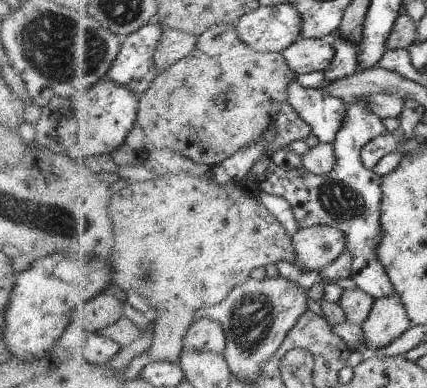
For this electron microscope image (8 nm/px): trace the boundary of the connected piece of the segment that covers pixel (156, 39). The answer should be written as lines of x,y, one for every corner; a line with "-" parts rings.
153,22
124,38
119,57
109,71
109,78
129,87
140,97
163,73
155,63
155,53
163,37
162,26

